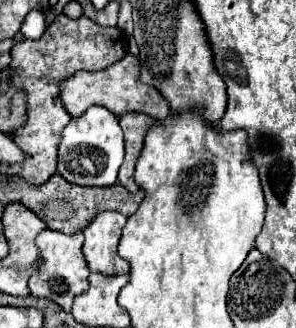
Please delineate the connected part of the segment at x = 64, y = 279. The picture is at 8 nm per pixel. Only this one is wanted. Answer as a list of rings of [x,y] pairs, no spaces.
[[[42,230],[36,238],[38,242],[38,250],[40,250],[40,258],[42,258],[42,264],[40,264],[40,270],[38,274],[34,274],[30,278],[30,292],[34,296],[40,296],[40,298],[48,298],[56,304],[60,304],[64,310],[72,310],[72,302],[76,296],[80,296],[80,292],[86,292],[88,288],[88,276],[90,276],[90,270],[88,270],[88,264],[84,260],[84,254],[82,254],[82,234],[72,234],[72,236],[66,236],[62,232],[56,232],[56,230]]]

